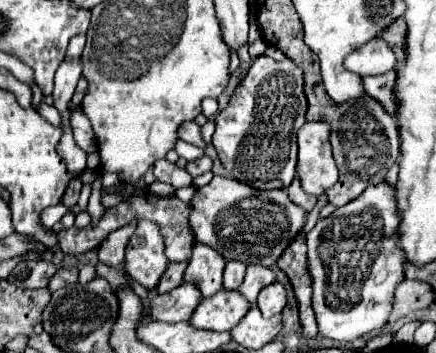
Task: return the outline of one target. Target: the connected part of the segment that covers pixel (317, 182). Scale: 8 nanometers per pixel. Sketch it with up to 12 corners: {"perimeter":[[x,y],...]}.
{"perimeter":[[307,122],[297,132],[297,176],[319,198],[307,214],[307,235],[337,182],[329,124]]}

